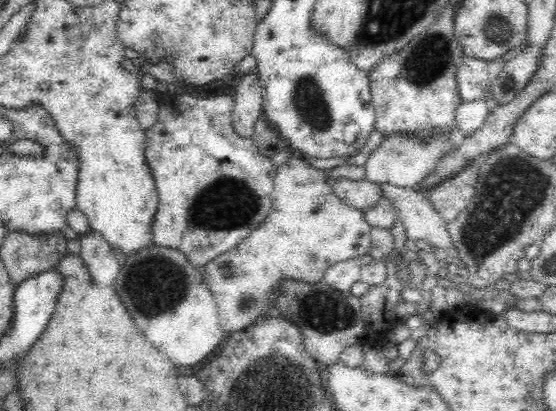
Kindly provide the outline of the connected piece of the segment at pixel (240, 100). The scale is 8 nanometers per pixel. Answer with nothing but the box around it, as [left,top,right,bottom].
[232,72,263,138]

